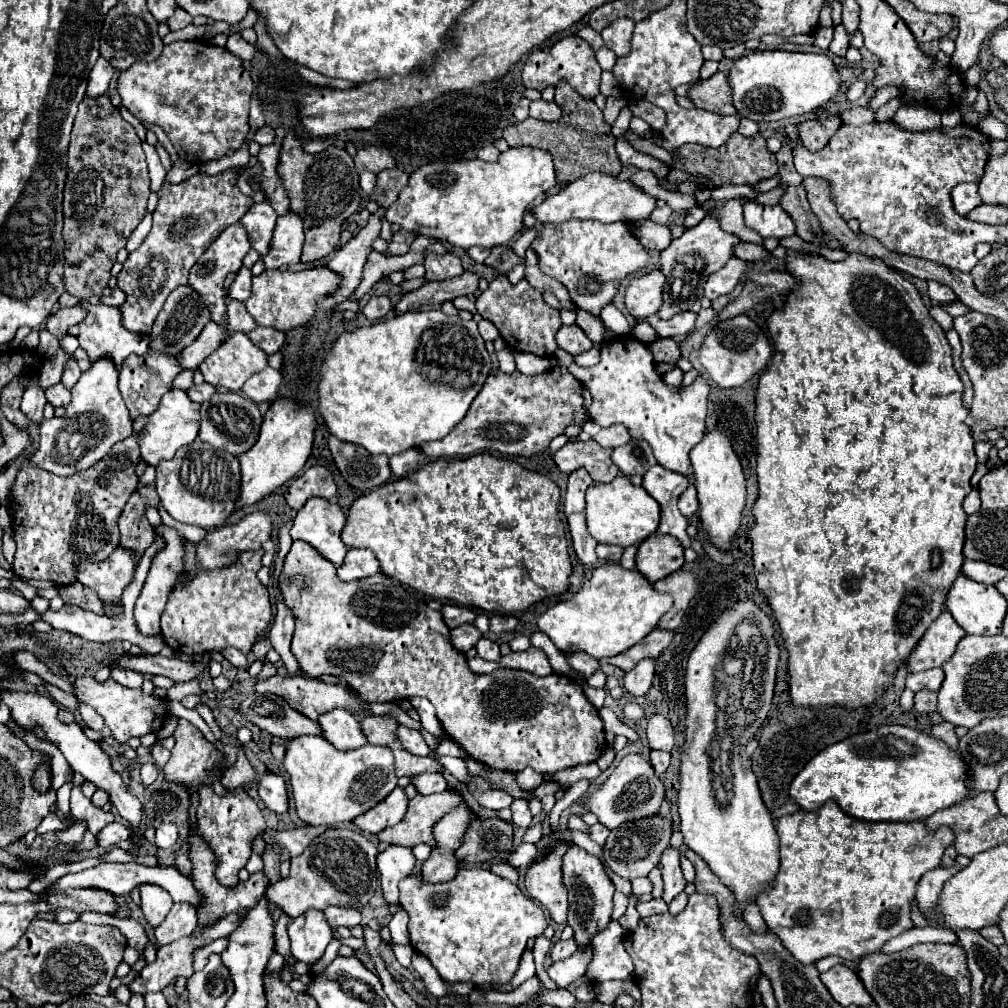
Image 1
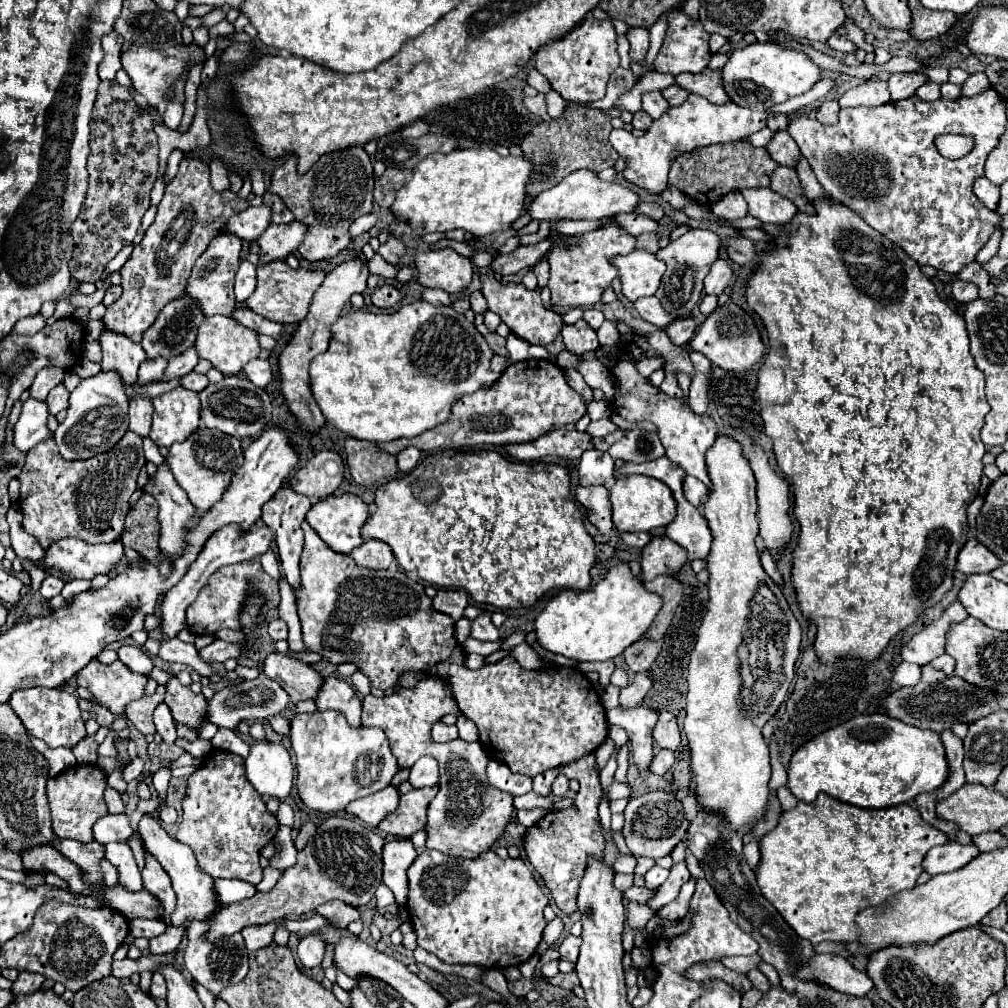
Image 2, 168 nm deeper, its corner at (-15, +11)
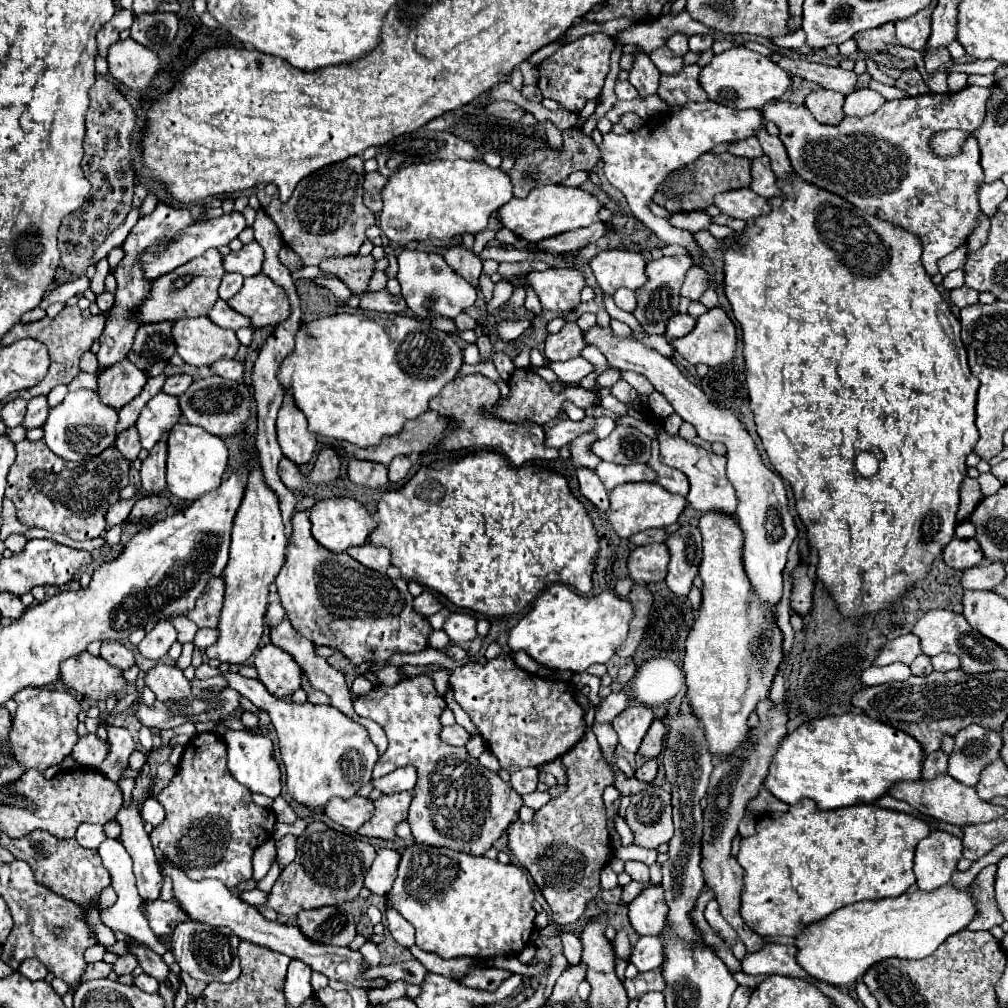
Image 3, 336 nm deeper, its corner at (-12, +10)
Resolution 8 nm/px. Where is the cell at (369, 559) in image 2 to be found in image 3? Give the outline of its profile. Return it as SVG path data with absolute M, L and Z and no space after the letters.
M364 544L364 546L356 546L356 548L348 548L346 552L354 560L362 562L366 568L372 568L376 572L386 572L386 568L390 566L390 552L382 546Z

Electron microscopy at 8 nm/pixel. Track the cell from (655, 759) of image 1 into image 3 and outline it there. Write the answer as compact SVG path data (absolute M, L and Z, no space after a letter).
M652 758L652 760L646 760L638 770L636 770L636 778L642 780L642 782L652 782L658 774L658 760Z

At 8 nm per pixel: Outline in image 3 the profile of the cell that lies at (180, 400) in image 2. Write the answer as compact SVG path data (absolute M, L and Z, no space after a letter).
M156 394L140 412L136 428L140 432L142 448L152 450L158 440L172 430L182 418L182 410L178 404L178 396L172 394Z

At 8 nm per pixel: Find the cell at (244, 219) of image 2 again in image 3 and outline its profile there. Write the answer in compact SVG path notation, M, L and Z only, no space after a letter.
M234 210L230 214L224 214L220 218L212 218L212 220L206 220L206 222L192 224L188 230L184 230L184 234L180 234L176 238L176 242L172 242L172 246L160 246L156 250L148 250L148 254L144 254L144 270L146 270L148 278L158 278L160 274L168 274L176 266L182 266L184 262L204 254L208 248L228 246L244 228L246 228L246 218L238 210Z

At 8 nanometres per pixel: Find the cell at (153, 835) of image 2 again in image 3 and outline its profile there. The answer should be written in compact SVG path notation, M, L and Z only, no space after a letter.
M162 858L162 874L172 880L174 900L186 912L186 916L194 922L204 922L210 926L226 926L230 928L240 940L248 940L260 946L266 946L274 952L286 954L290 958L300 958L312 966L312 970L322 972L330 980L348 982L348 984L366 984L368 966L358 950L348 946L334 946L334 944L320 944L312 942L298 926L286 926L280 922L268 922L258 908L242 902L236 892L228 890L220 880L192 880L180 866L176 866L170 858Z

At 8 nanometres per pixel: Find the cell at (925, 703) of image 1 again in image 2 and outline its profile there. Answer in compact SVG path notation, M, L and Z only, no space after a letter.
M931 665L921 667L921 681L925 681L925 683L937 683L937 681L941 681L941 679L945 679L945 677L947 677L947 675L945 675L943 671L933 669Z

